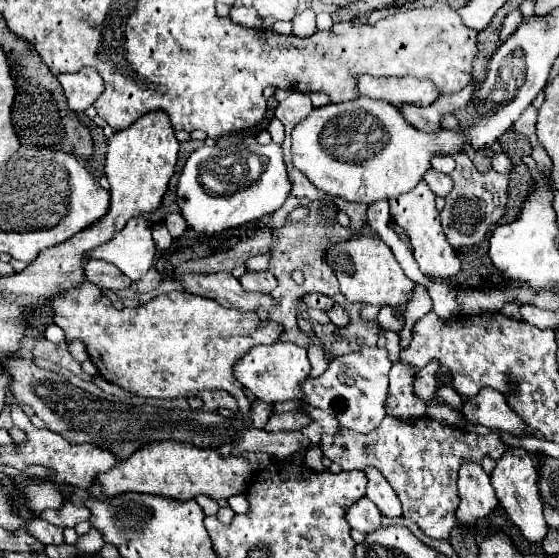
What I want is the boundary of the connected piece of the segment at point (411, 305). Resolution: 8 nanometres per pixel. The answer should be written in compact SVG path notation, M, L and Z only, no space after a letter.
M416 284L412 298L406 302L406 308L404 308L404 320L406 320L404 328L412 330L414 322L420 320L422 316L426 316L430 310L432 310L432 300L430 300L428 290L422 284Z

